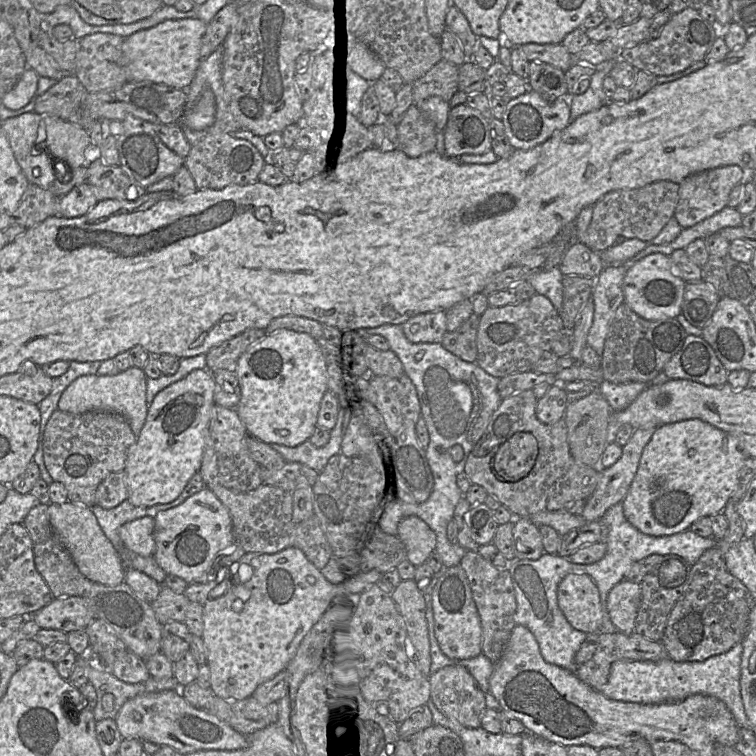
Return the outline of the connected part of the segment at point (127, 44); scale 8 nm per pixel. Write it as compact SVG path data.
M199 18L165 20L126 37L122 51L126 57L129 81L151 81L186 89L195 77L202 60L200 49L206 28L207 23Z

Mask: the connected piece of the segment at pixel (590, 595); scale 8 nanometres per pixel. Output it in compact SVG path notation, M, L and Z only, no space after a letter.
M569 574L558 586L558 606L570 625L584 633L600 633L602 607L599 590L586 574Z

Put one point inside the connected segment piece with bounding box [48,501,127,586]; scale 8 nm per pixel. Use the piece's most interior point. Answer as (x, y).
(76, 527)

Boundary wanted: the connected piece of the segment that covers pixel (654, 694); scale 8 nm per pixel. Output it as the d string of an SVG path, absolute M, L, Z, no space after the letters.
M739 642L727 652L704 661L618 660L611 665L608 681L601 693L612 700L641 704L675 703L695 694L713 696L725 703L739 727L751 729L740 690L742 652L743 645Z

